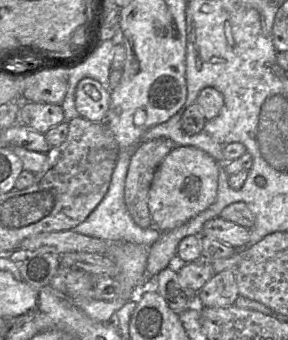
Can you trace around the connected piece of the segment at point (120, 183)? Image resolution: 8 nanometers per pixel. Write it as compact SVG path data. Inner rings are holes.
M136 148L119 149L119 154L112 173L109 189L91 214L73 230L82 235L103 239L109 242L127 241L131 243L151 246L161 236L161 232L155 227L141 228L132 219L124 200L125 182L131 157Z

